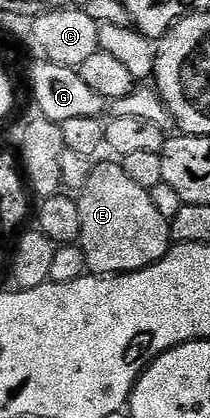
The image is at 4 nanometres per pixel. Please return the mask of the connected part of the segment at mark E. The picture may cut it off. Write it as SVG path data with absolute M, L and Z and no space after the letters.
M117 161L98 162L92 168L92 176L88 176L88 184L77 195L80 208L80 245L86 257L86 268L89 273L131 274L133 270L142 270L146 266L156 264L170 251L170 224L168 219L160 216L156 204L152 204L152 196L148 190L140 188L128 177L128 172Z

